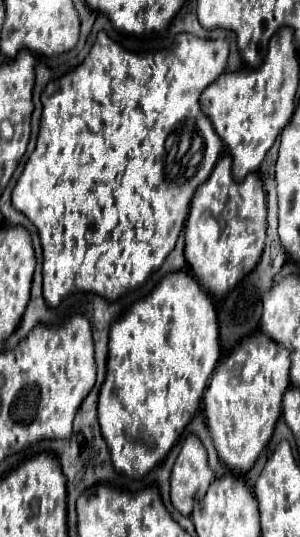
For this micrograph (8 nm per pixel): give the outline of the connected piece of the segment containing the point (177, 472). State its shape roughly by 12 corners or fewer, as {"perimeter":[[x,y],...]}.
{"perimeter":[[187,435],[171,473],[171,505],[189,515],[213,477]]}

